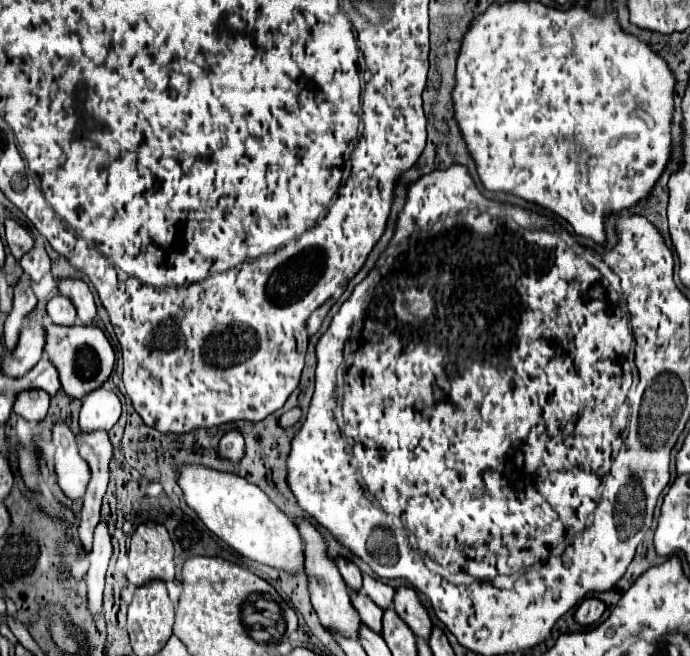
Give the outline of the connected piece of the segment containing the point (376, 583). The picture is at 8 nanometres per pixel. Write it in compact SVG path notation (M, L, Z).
M364 574L364 584L362 584L362 592L366 592L380 608L388 608L392 604L392 596L394 596L394 588L390 588L388 584L384 584L382 580Z

